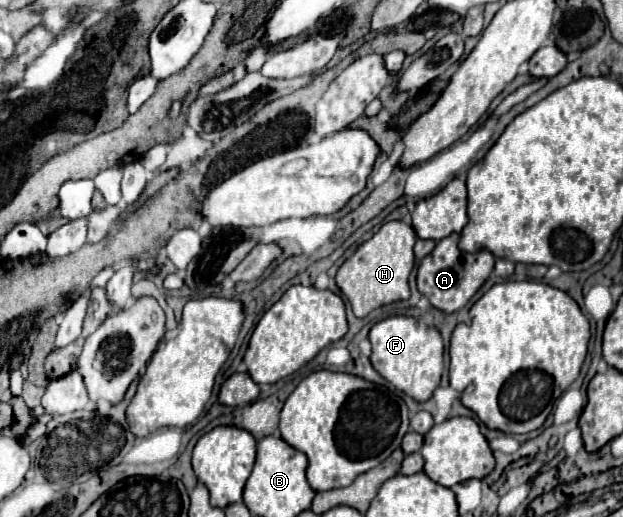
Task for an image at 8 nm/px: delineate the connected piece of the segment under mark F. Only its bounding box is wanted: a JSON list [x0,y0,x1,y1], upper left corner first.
[369,315,443,401]

